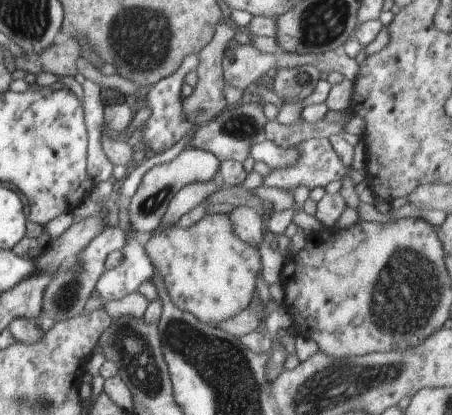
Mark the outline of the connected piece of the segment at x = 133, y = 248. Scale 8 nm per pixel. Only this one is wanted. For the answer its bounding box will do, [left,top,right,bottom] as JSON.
[95,228,155,301]

